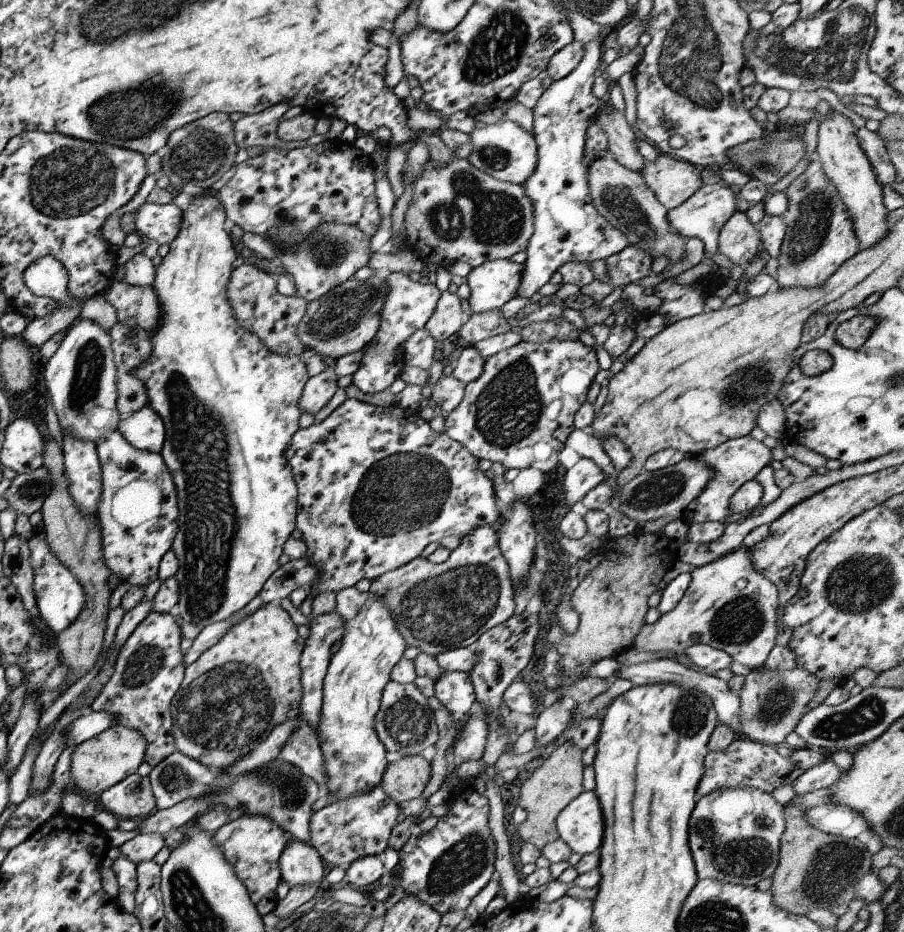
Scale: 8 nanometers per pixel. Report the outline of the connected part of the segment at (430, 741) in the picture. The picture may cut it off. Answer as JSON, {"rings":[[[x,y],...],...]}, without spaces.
{"rings":[[[395,681],[384,684],[379,710],[374,716],[374,731],[387,752],[398,752],[401,757],[421,754],[423,748],[434,746],[438,737],[438,728],[428,706],[428,699],[413,683]]]}

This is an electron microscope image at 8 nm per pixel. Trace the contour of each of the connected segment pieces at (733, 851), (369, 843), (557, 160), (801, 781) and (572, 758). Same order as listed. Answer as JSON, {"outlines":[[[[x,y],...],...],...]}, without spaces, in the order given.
{"outlines":[[[[751,787],[718,788],[717,790],[712,790],[709,794],[700,796],[696,800],[693,810],[691,811],[691,816],[689,816],[688,820],[689,824],[687,824],[687,838],[689,838],[689,842],[687,842],[687,846],[689,846],[689,850],[691,850],[690,855],[692,861],[694,862],[695,874],[698,879],[715,879],[724,883],[750,887],[757,884],[759,880],[763,880],[763,878],[767,878],[767,876],[772,876],[778,863],[778,844],[781,833],[784,829],[785,814],[784,806],[777,803],[770,793]]],[[[379,785],[366,793],[336,801],[310,814],[310,844],[327,868],[337,866],[345,871],[354,860],[369,855],[381,856],[387,847],[389,832],[397,823],[397,810],[397,804]]],[[[598,37],[583,43],[577,66],[561,80],[551,83],[532,108],[537,162],[535,170],[521,186],[533,207],[533,232],[528,238],[524,271],[517,291],[517,295],[528,299],[562,264],[605,260],[628,245],[625,235],[595,210],[586,183],[588,163],[583,158],[583,142],[585,130],[599,108],[599,99],[590,90],[602,51]]],[[[828,758],[819,764],[807,769],[790,784],[793,792],[797,795],[827,789],[839,778],[840,772],[837,766]]],[[[565,741],[551,751],[541,766],[522,779],[519,784],[518,805],[525,810],[526,817],[515,826],[515,833],[518,834],[523,844],[531,843],[535,848],[541,850],[547,842],[558,838],[554,825],[555,817],[564,806],[567,806],[568,802],[583,792],[581,753],[569,741]]]]}

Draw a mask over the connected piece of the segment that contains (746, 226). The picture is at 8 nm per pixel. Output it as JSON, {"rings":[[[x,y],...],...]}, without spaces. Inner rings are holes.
{"rings":[[[735,211],[718,234],[718,252],[729,258],[733,267],[745,268],[760,244],[760,234],[745,213]]]}

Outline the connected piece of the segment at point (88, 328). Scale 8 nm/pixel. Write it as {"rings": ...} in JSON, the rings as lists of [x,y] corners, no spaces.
{"rings":[[[82,319],[65,332],[55,353],[43,369],[46,394],[58,418],[61,433],[95,442],[116,429],[120,421],[115,408],[116,378],[110,336],[89,319]]]}

